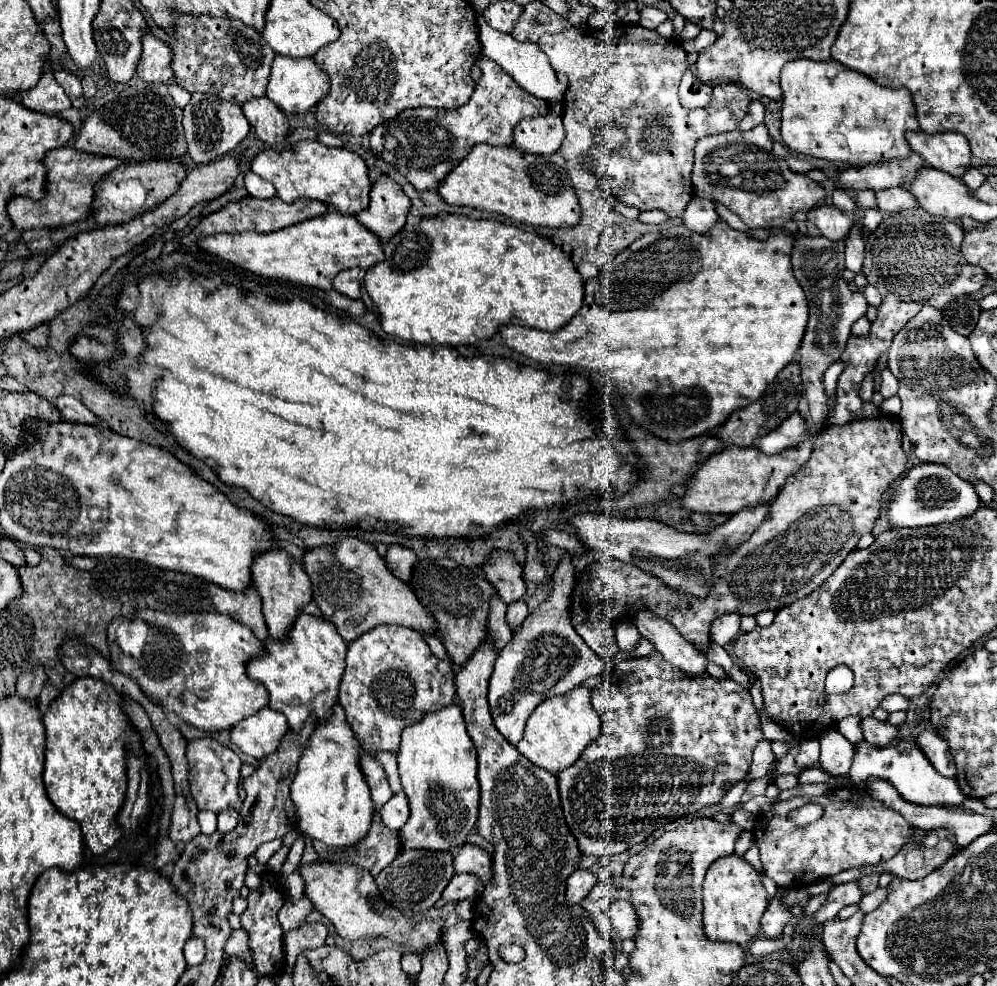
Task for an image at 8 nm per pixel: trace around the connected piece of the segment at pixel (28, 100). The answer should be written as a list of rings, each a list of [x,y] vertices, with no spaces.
[[[45,71],[33,89],[17,91],[13,97],[19,103],[23,103],[27,109],[47,115],[57,115],[71,107],[69,97],[65,95],[63,87],[53,79],[51,71]]]

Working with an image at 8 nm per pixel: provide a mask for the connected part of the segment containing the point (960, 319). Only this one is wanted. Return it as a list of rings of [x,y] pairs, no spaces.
[[[961,295],[955,301],[951,301],[945,309],[949,325],[955,327],[955,331],[959,331],[961,335],[969,335],[981,315],[979,301],[973,295]]]

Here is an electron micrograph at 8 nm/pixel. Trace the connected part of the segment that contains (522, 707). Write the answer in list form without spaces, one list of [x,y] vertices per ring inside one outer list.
[[[571,553],[559,561],[553,573],[553,591],[547,601],[531,613],[513,639],[501,649],[493,675],[489,679],[489,707],[497,731],[511,743],[517,745],[523,737],[525,721],[531,711],[547,697],[567,693],[579,687],[587,677],[603,673],[605,661],[599,659],[589,645],[577,635],[569,617],[569,597],[575,587],[575,567]]]

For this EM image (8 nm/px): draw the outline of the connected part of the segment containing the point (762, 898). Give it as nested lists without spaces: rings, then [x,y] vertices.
[[[737,853],[719,857],[707,871],[705,883],[703,883],[703,931],[709,939],[713,941],[733,941],[739,945],[749,943],[751,939],[757,937],[759,933],[759,919],[767,907],[767,893],[765,887],[761,885],[761,873],[749,865],[743,857]]]

